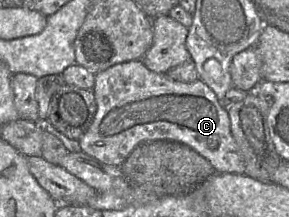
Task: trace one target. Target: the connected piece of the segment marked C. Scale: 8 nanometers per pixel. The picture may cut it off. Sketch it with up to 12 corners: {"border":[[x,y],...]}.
{"border":[[141,61],[95,74],[82,152],[121,167],[173,141],[244,175],[228,113],[201,80]]}

